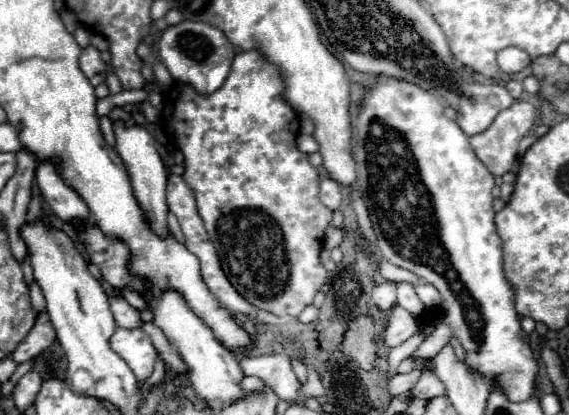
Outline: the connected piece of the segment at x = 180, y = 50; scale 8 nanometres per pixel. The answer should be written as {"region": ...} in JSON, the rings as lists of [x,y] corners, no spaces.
{"region":[[[181,21],[163,31],[161,41],[159,41],[159,57],[165,63],[165,67],[169,69],[172,78],[179,83],[184,83],[185,73],[189,67],[201,65],[201,63],[205,63],[205,65],[217,63],[217,90],[228,77],[233,57],[235,57],[235,47],[229,43],[229,39],[223,35],[223,31],[219,31],[217,27],[211,27],[201,21]]]}

